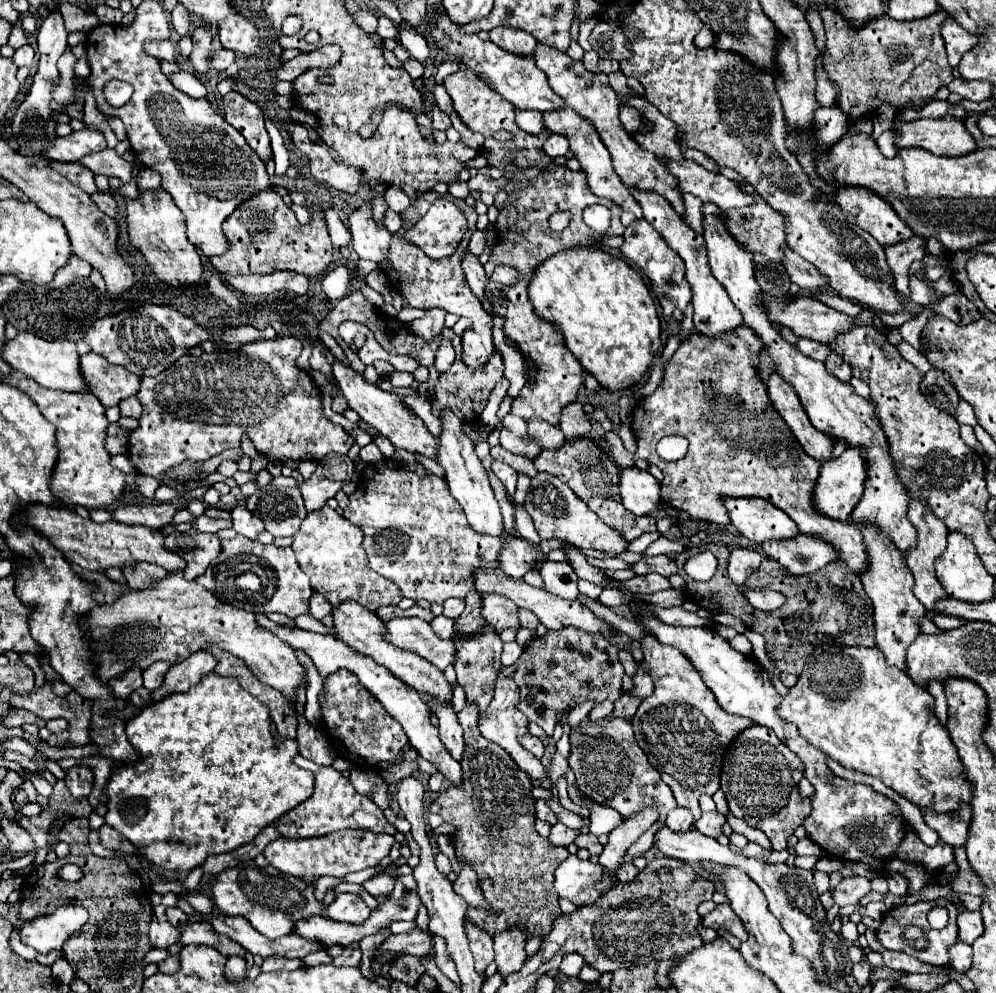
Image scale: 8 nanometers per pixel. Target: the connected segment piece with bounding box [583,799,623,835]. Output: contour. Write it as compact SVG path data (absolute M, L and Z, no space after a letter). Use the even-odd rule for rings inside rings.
M583 799L587 809L589 809L589 831L593 835L601 835L601 833L611 833L621 821L623 817L615 811L615 809L609 809L607 805L593 805L589 799Z

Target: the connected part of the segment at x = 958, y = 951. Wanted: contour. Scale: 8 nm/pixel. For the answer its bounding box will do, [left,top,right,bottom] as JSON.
[949,941,973,973]

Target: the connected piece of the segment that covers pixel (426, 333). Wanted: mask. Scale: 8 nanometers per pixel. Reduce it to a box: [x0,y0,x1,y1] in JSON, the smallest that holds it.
[411,307,445,341]

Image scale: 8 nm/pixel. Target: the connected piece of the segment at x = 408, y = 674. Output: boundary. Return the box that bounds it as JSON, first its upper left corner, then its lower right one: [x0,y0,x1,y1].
[333,601,453,709]

